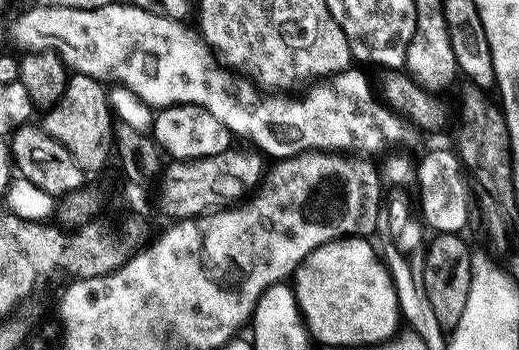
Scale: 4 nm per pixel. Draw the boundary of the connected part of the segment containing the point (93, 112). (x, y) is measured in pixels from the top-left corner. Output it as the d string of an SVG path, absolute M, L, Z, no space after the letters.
M72 75L67 81L67 92L53 107L46 109L41 127L73 154L75 163L84 173L95 172L113 156L113 108L108 103L108 89L91 76Z

